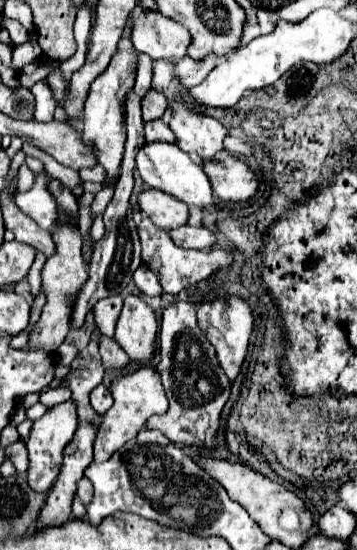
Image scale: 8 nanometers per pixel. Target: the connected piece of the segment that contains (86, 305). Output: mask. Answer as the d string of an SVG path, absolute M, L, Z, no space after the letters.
M129 89L127 101L125 101L125 123L127 123L127 143L125 143L125 157L123 157L123 165L121 165L121 177L115 185L115 195L113 195L111 203L107 205L107 209L103 213L105 235L103 235L101 241L95 243L93 259L91 259L91 265L89 265L89 281L85 283L85 287L77 295L77 303L73 305L73 317L71 317L73 327L83 325L85 315L93 309L93 305L99 299L119 295L129 285L129 281L133 279L133 273L141 265L141 241L137 237L137 225L133 221L133 211L129 207L129 197L131 197L131 191L133 191L135 155L141 149L141 145L145 143L145 135L143 135L143 117L141 117L141 97L135 95L133 89Z

